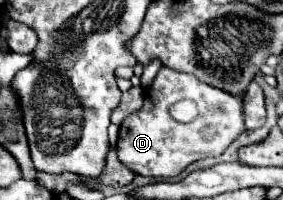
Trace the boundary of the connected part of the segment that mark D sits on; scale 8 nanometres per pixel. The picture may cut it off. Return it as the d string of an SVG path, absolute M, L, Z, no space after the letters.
M162 66L154 82L144 90L142 108L120 124L118 158L134 174L172 178L200 158L220 156L244 130L240 98L198 82L192 74Z

